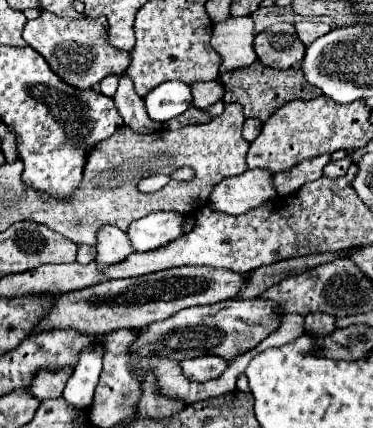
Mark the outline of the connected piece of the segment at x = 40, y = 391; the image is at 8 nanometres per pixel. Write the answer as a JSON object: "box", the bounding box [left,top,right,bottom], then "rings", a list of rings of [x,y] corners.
{"box":[31,368,71,400],"rings":[[[63,368],[61,372],[47,372],[47,370],[41,370],[33,384],[31,384],[31,394],[39,396],[39,400],[47,400],[47,398],[59,398],[63,394],[63,388],[65,388],[65,382],[67,378],[71,376],[71,368]]]}

